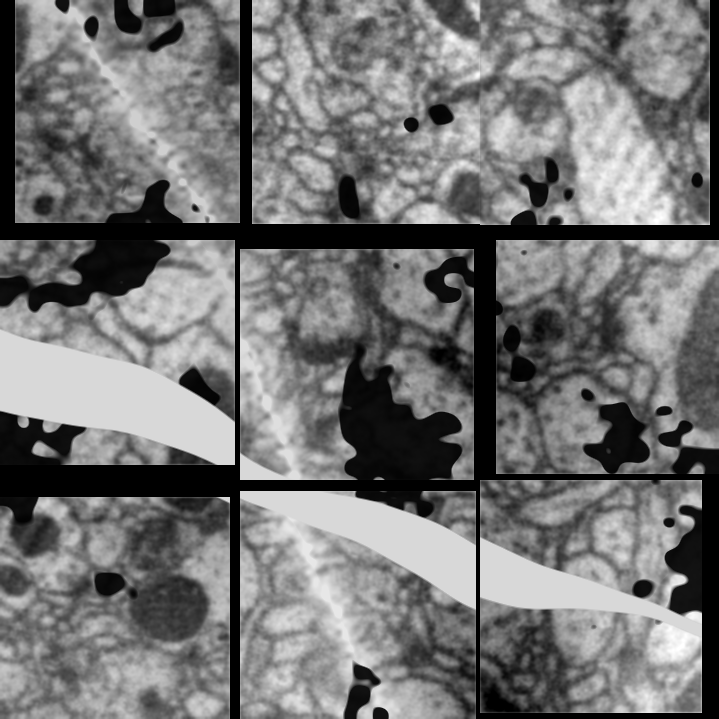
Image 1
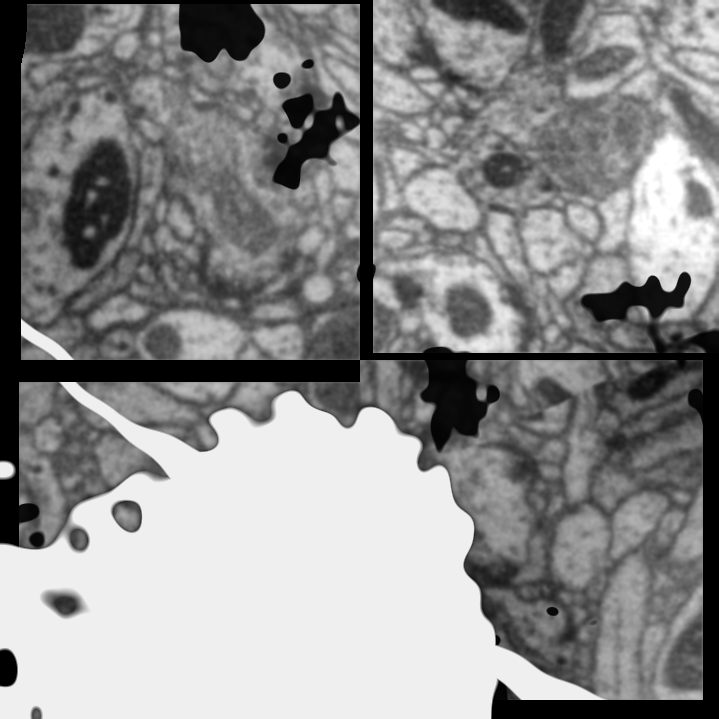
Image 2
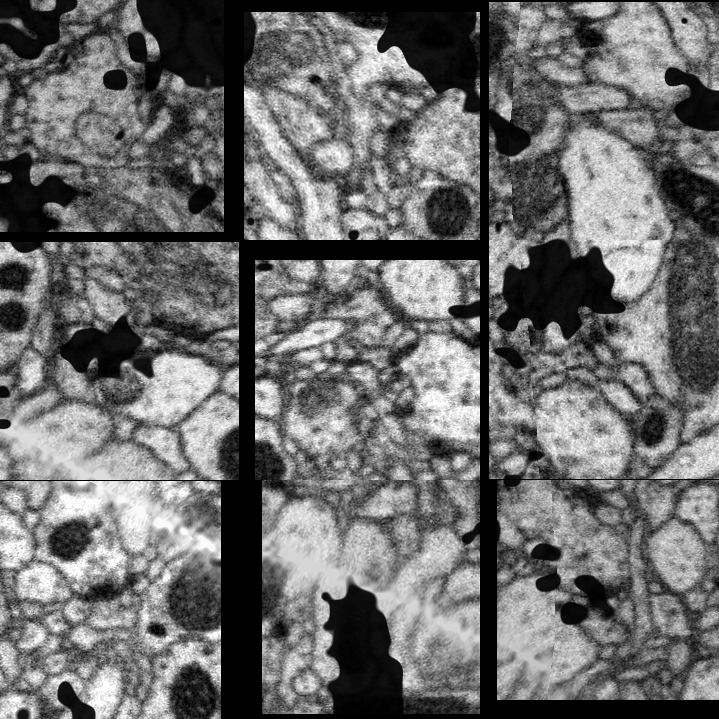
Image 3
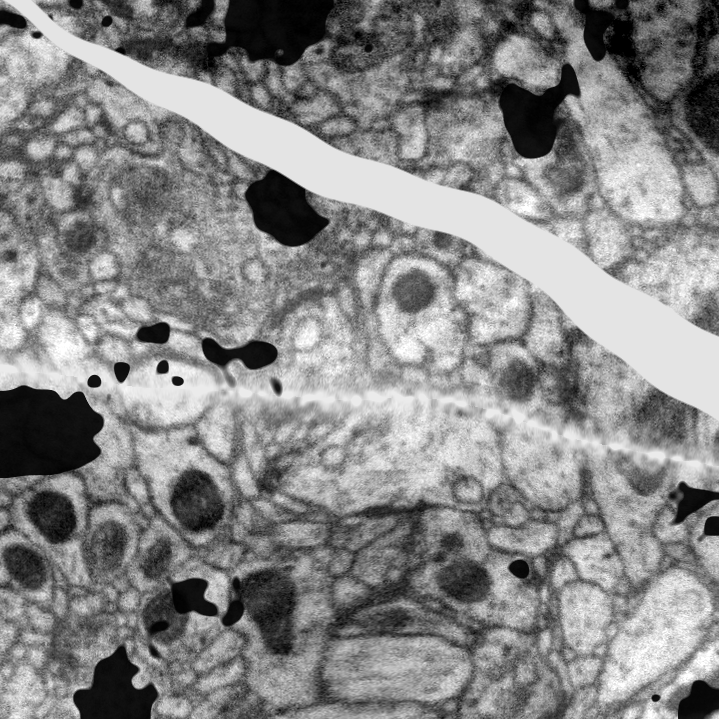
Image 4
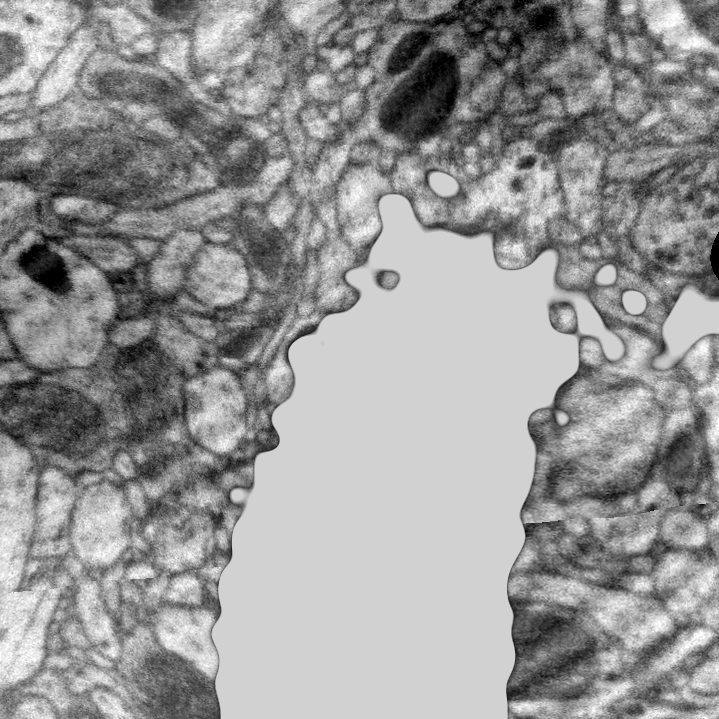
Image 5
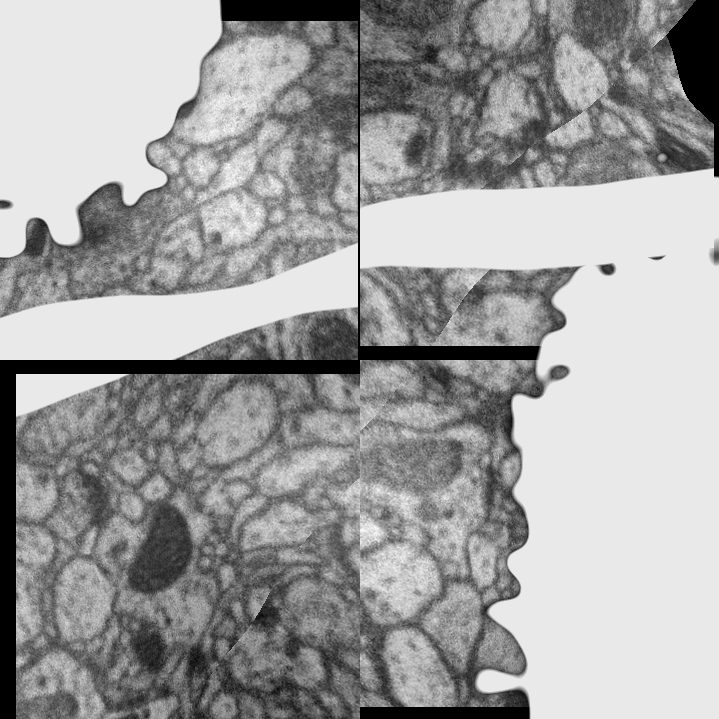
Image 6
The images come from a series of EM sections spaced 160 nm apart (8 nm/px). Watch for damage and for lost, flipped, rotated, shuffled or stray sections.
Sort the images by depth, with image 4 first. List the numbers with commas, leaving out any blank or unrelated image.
4, 1, 3, 2, 6, 5

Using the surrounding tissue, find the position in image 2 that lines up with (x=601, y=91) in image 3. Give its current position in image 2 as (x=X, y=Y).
(x=668, y=53)

